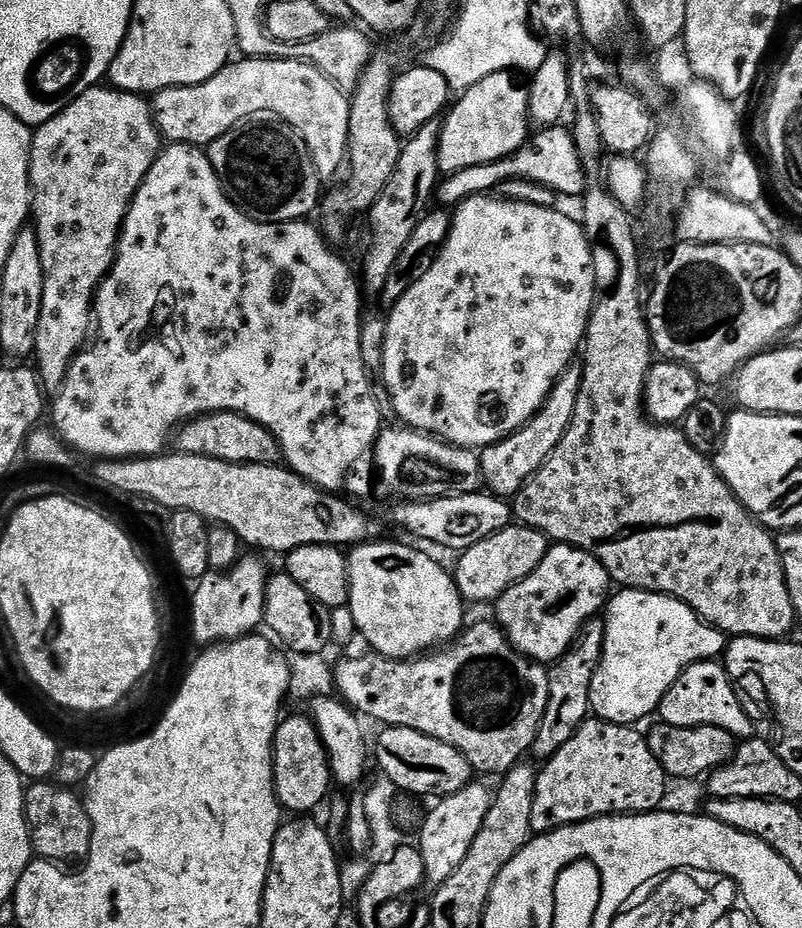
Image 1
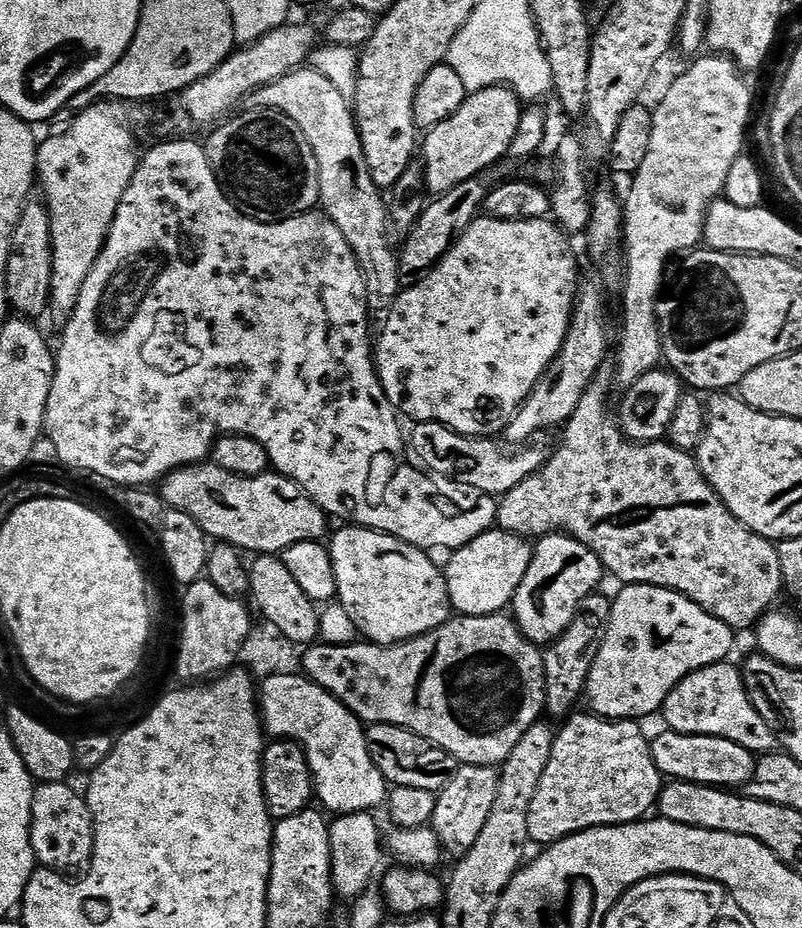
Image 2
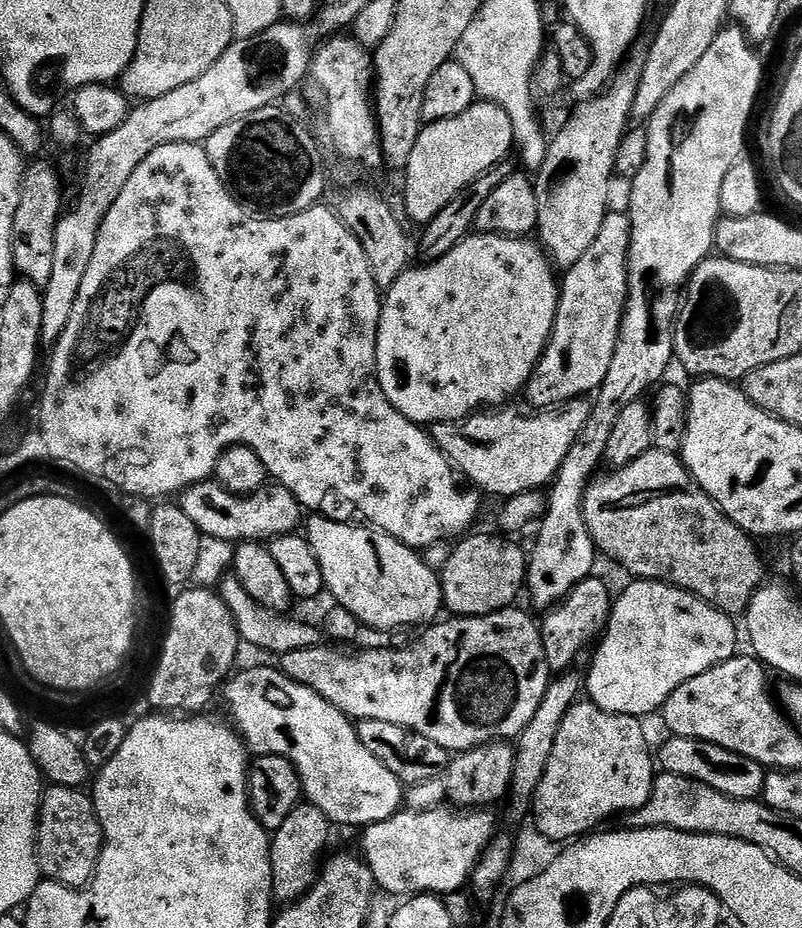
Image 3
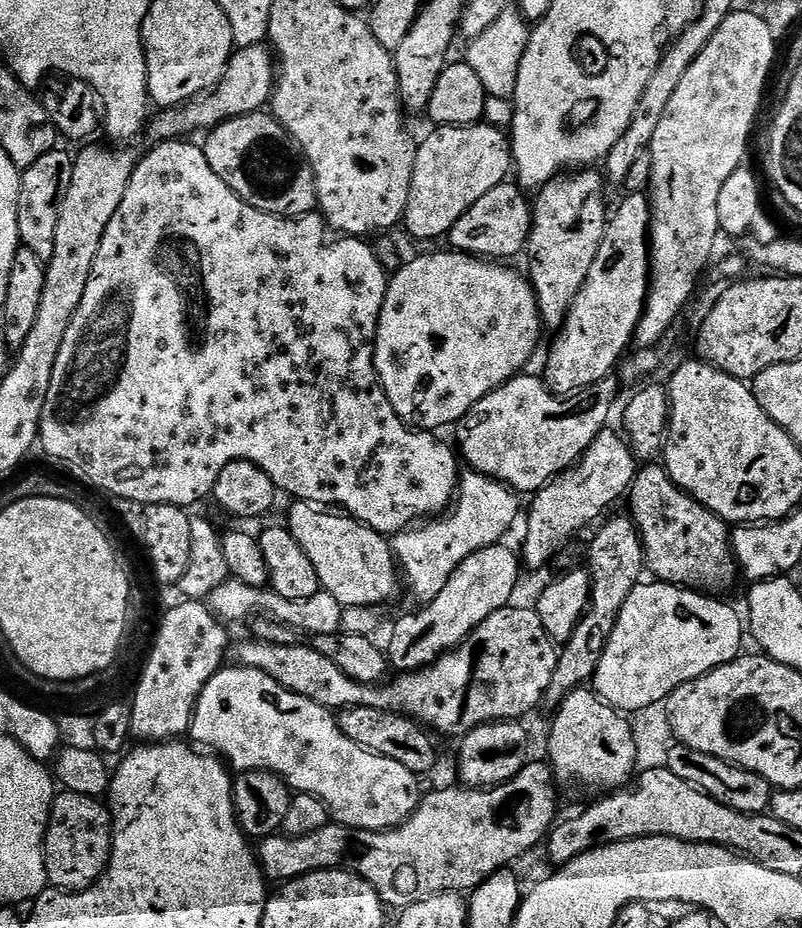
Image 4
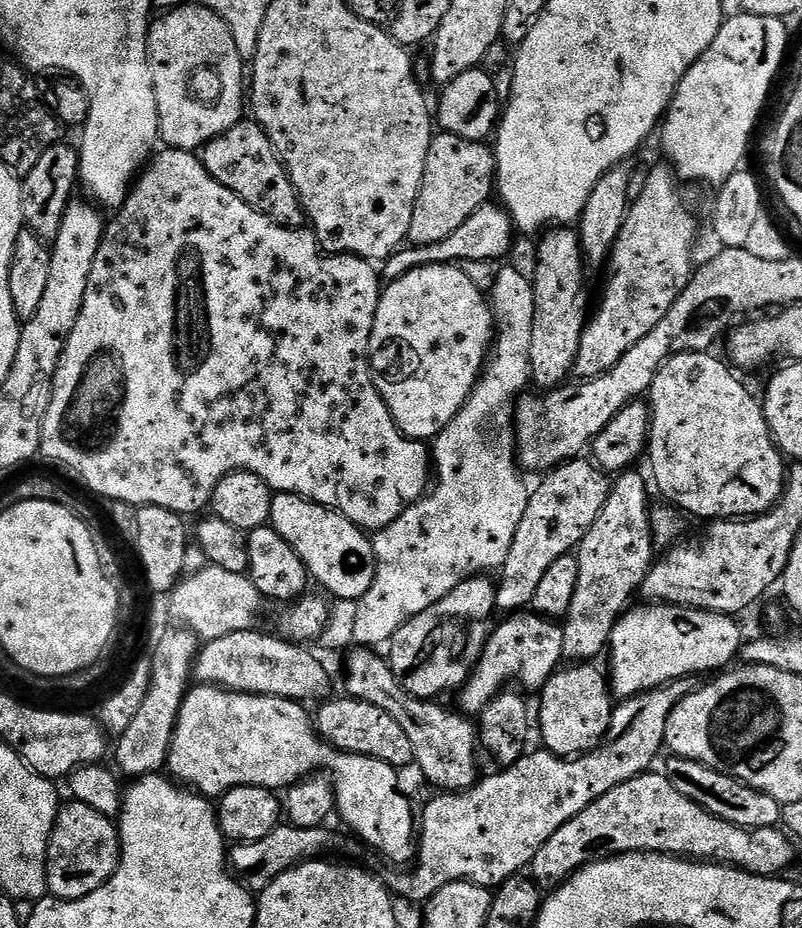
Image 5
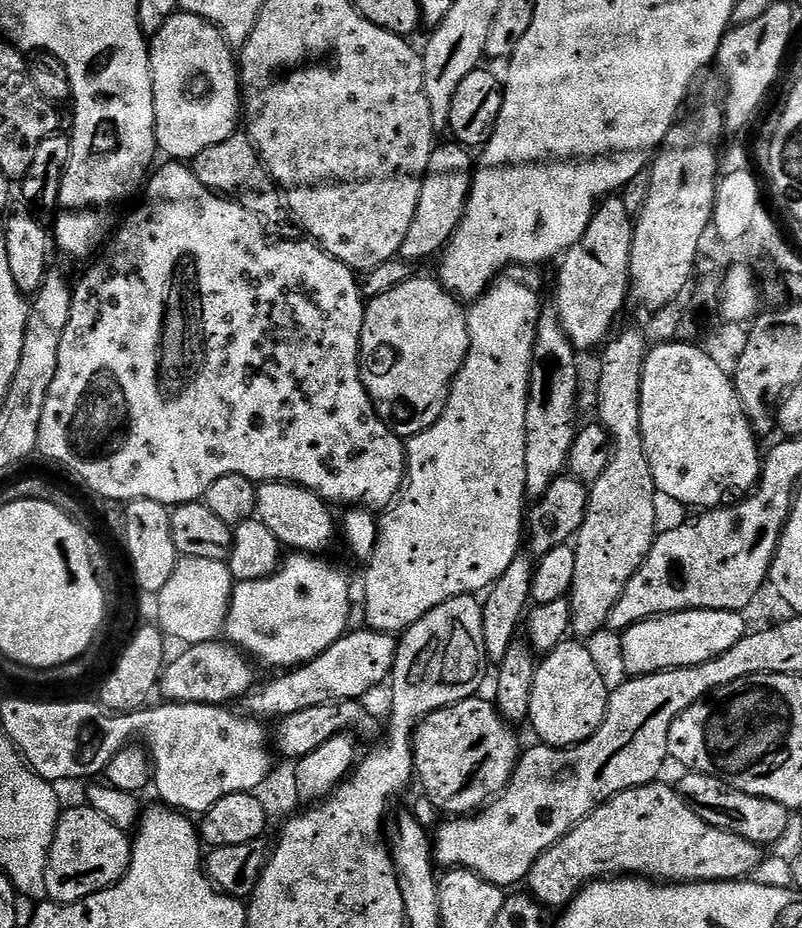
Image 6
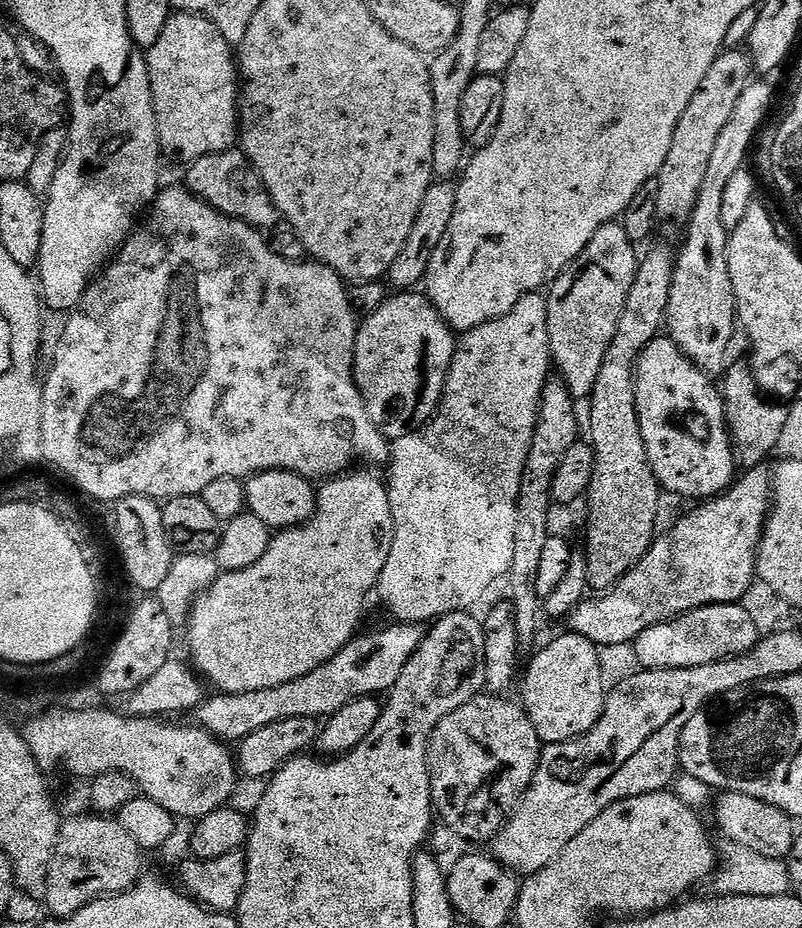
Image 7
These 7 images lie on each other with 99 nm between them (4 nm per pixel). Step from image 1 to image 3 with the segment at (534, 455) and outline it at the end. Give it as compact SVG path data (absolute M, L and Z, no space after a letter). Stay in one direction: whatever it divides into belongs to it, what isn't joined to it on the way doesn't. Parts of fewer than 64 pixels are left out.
M616 210L609 211L608 217L602 222L602 230L598 230L598 238L594 238L594 246L590 246L590 250L586 250L586 254L582 254L582 258L574 264L570 269L563 273L562 283L560 285L560 301L558 302L558 310L554 318L554 330L548 339L546 350L542 354L542 358L538 362L538 366L534 370L534 374L529 378L526 385L526 393L528 392L528 400L533 404L536 410L551 410L569 404L571 400L578 400L594 394L602 386L602 382L606 382L606 373L610 371L610 361L614 359L614 346L618 346L618 334L622 326L622 314L626 306L626 298L628 297L628 251L630 250L630 234L632 233L632 223L628 217L627 211Z

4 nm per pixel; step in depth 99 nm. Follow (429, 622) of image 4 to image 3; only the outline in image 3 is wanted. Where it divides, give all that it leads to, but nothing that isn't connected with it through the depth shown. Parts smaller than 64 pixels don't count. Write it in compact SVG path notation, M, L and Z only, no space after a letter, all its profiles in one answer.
M468 534L455 545L453 552L447 553L440 585L444 591L444 608L449 613L461 616L485 616L517 603L516 595L521 595L526 584L529 557L515 544L515 539L503 535L476 536Z

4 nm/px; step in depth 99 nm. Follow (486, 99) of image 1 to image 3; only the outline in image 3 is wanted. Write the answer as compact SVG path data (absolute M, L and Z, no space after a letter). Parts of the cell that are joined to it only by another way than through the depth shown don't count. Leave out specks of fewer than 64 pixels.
M486 99L454 118L424 124L410 162L402 169L404 208L409 218L418 226L428 225L458 193L485 176L494 165L505 163L508 151L513 151L513 140L514 130L506 110Z

